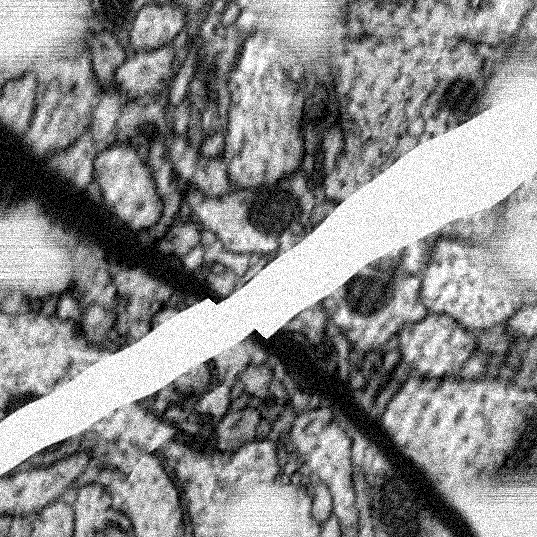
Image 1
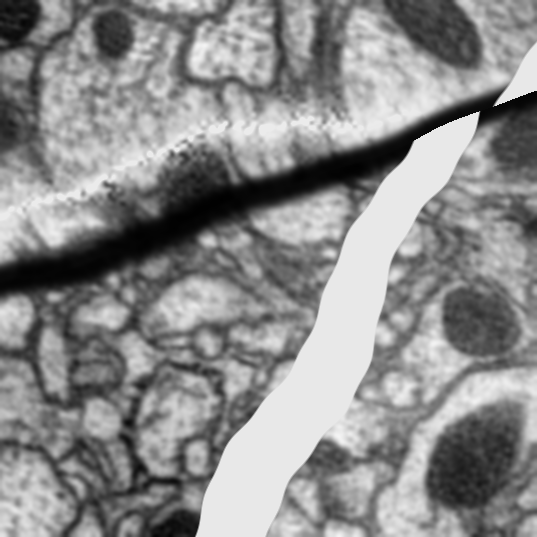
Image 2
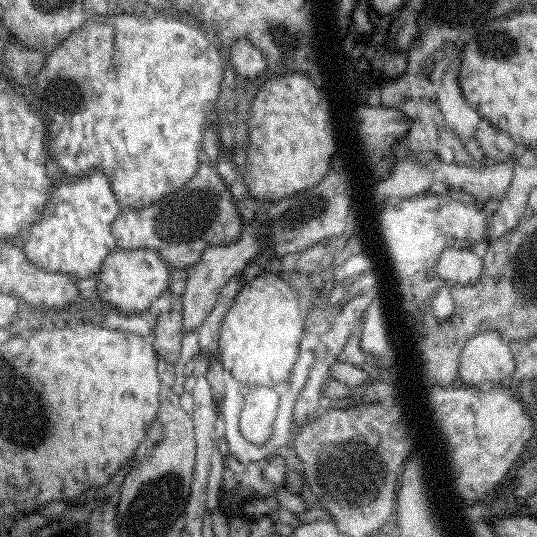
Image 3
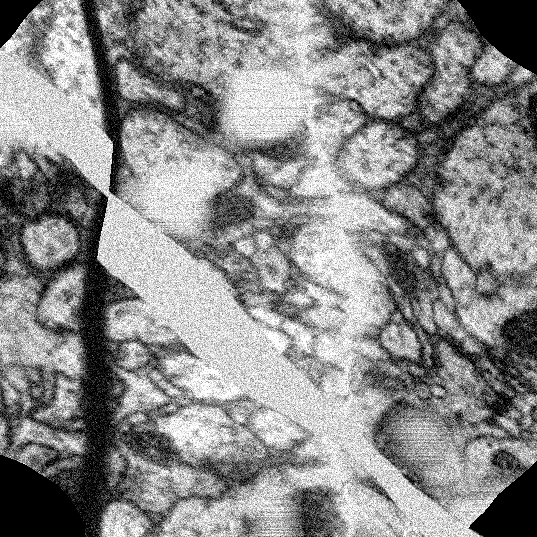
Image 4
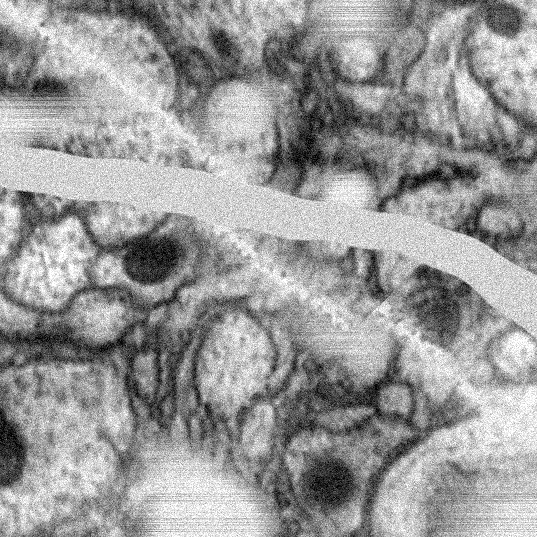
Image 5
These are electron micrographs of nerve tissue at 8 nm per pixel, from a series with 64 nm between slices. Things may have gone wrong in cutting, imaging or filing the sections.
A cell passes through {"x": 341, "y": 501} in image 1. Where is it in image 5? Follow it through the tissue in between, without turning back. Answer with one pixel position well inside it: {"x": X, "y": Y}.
{"x": 258, "y": 428}

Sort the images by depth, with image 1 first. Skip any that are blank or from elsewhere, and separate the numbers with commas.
1, 5, 3, 4, 2

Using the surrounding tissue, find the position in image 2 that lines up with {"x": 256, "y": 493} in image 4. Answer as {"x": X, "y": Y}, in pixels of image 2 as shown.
{"x": 416, "y": 460}

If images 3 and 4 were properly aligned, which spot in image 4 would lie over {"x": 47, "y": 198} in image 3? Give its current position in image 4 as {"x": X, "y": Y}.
{"x": 369, "y": 38}

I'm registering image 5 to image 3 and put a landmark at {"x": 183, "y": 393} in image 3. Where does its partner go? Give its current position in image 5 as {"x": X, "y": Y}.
{"x": 160, "y": 430}

